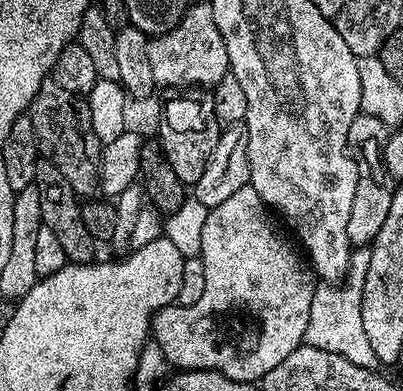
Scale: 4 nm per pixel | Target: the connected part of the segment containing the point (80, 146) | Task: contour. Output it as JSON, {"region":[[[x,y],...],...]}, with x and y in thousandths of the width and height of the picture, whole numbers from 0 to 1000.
{"region":[[[122,199],[104,210],[94,240],[84,240],[65,294],[84,322],[97,396],[144,425],[191,501],[236,504],[248,458],[253,371],[228,340],[216,253],[174,240],[174,230],[154,230],[139,205]]]}

